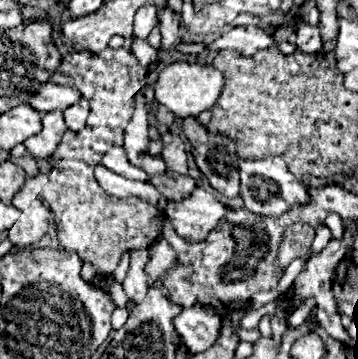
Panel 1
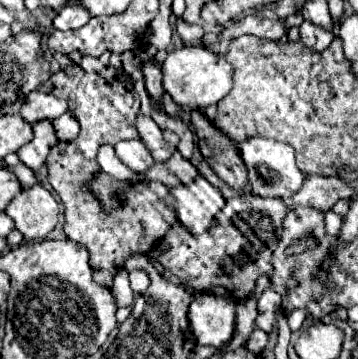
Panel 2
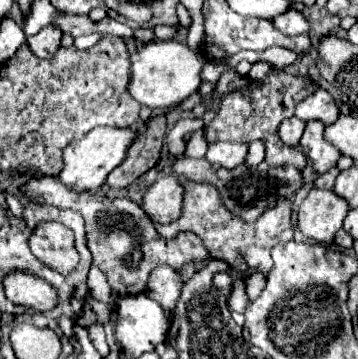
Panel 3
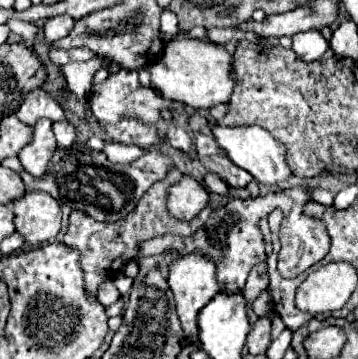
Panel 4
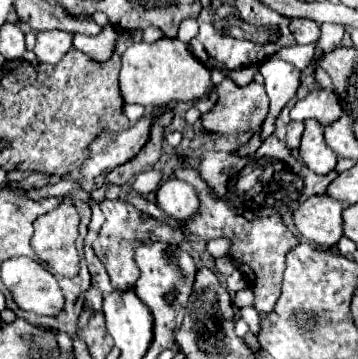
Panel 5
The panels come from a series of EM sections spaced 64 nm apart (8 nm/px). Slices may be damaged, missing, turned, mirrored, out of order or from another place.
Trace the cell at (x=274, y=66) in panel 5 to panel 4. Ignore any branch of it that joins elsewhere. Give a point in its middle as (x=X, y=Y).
(x=78, y=78)

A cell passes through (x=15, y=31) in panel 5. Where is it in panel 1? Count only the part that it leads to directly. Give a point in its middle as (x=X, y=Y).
(x=350, y=51)

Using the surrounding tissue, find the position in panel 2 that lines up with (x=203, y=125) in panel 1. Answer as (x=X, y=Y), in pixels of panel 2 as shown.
(x=212, y=116)

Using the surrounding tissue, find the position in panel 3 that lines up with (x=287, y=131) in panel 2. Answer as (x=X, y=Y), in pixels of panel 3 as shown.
(x=70, y=131)

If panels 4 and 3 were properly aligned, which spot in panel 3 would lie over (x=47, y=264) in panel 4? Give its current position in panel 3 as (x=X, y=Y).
(x=310, y=264)

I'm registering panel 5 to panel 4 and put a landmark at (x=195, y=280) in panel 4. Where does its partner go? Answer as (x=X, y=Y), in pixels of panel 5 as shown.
(x=162, y=280)

